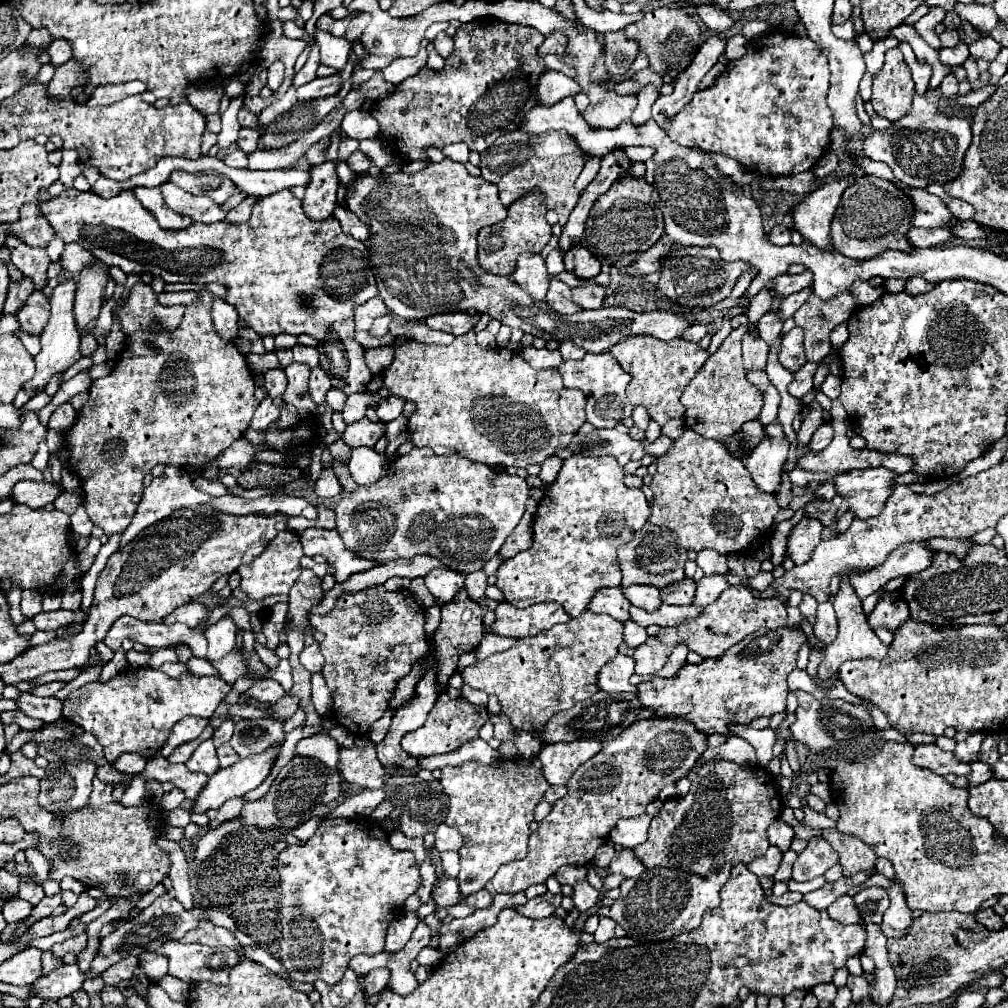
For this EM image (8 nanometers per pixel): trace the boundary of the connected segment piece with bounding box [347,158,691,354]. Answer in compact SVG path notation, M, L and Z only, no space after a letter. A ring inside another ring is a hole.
M445 158L413 176L403 172L389 178L359 176L353 192L347 192L347 208L371 226L371 240L365 246L369 250L371 270L375 272L379 298L395 316L405 320L423 320L431 314L475 308L509 328L521 328L545 340L569 340L593 354L607 352L629 336L673 340L691 326L689 320L679 318L671 310L639 314L623 306L561 316L547 302L531 300L511 278L479 268L477 232L483 226L501 222L507 216L507 208L501 204L495 184L471 176L461 162Z

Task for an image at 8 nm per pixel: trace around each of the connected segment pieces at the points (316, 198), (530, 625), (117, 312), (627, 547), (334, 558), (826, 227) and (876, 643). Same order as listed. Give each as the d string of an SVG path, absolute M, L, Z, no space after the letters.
M335 162L311 166L309 176L311 180L305 186L303 212L311 216L311 220L325 220L327 216L333 216L333 208L337 204L339 178L335 172Z
M503 602L495 610L495 622L491 626L483 626L483 634L501 634L511 638L535 636L541 630L551 628L553 624L567 622L569 616L559 608L559 604L543 602L531 608L511 608L509 602Z
M137 282L129 298L119 298L113 308L113 318L121 322L121 330L125 336L131 336L139 330L167 330L173 332L179 328L185 314L185 306L163 306L157 300L155 290L149 284Z
M645 524L641 530L633 534L633 538L617 548L619 566L623 572L621 586L627 588L631 584L649 584L655 588L665 588L671 582L679 582L685 578L683 564L687 562L687 550L677 544L677 536L665 526Z
M307 528L299 532L299 540L303 544L303 552L323 554L327 558L327 564L333 566L333 578L337 584L345 582L355 572L365 572L373 566L377 566L375 560L367 560L357 556L353 550L349 550L337 530L323 530L323 528Z
M837 178L813 190L801 202L791 206L793 230L797 230L809 244L817 248L833 250L831 220L845 188L847 188L847 180Z
M841 584L833 606L835 606L837 620L839 620L839 632L837 632L837 638L825 648L825 660L821 662L819 672L817 672L819 680L823 682L835 678L839 674L839 666L845 660L865 660L865 658L887 656L887 646L877 638L875 632L871 632L871 628L867 628L867 616L861 610L861 600L855 596L855 590L849 584Z

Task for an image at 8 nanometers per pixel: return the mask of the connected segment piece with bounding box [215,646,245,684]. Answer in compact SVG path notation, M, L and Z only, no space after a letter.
M237 646L235 652L231 652L231 656L225 656L225 658L223 658L223 664L215 664L215 668L219 670L221 678L223 678L227 684L233 684L239 676L245 674L245 662L243 662L243 652L241 652L241 648Z

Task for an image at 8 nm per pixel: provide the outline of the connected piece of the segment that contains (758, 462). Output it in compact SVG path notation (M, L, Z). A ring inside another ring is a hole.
M779 422L765 426L765 432L769 438L763 444L759 444L743 464L751 472L755 486L761 492L773 494L781 482L781 470L787 460L789 444Z

